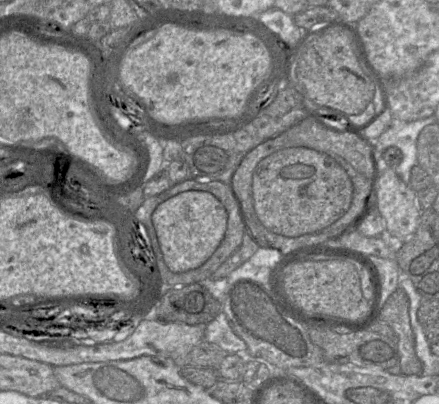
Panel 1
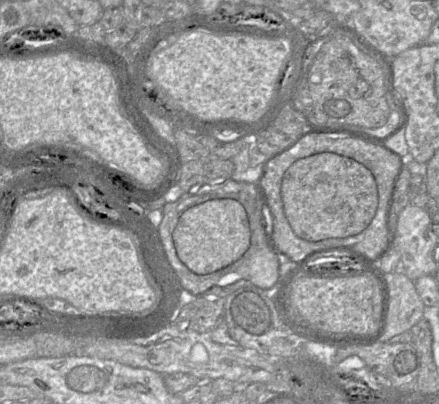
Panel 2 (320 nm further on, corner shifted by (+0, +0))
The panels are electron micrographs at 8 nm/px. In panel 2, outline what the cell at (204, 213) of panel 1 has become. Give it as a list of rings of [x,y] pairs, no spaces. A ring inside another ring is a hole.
[[[212,199],[184,211],[173,231],[173,242],[181,262],[193,273],[206,275],[239,260],[249,249],[251,229],[249,217],[233,199]]]

